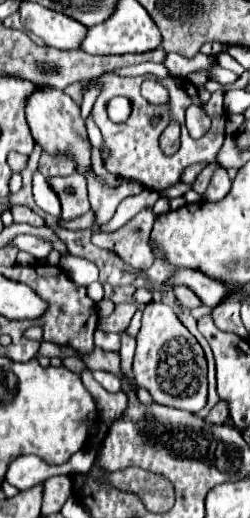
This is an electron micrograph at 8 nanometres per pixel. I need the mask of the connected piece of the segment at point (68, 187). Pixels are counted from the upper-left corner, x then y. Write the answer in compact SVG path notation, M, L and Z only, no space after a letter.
M72 174L66 178L50 178L48 182L60 198L62 216L78 218L90 210L88 192L86 192L86 178L82 174Z

